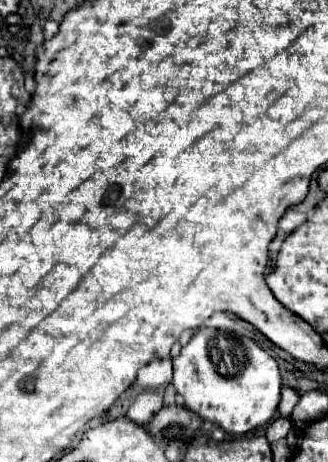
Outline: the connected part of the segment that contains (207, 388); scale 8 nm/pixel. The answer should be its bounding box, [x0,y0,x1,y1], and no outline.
[174,329,282,435]

